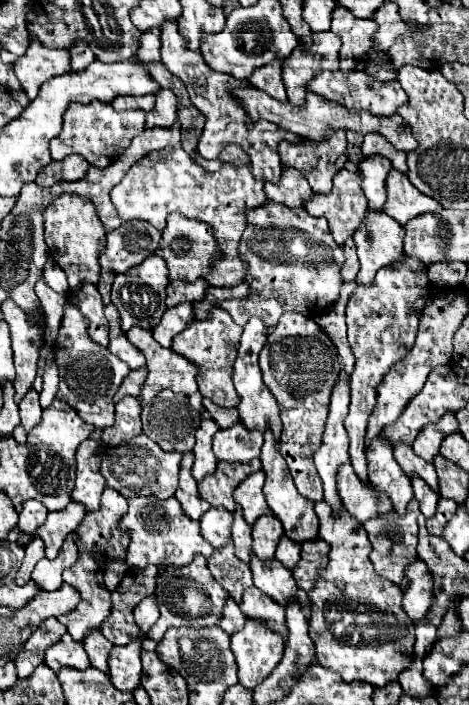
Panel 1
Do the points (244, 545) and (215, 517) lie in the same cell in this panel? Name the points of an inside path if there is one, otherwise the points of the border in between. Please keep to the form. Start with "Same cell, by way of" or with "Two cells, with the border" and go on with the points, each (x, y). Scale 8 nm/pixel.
Two cells, with the border (232, 543), (232, 537), (230, 537), (230, 527), (232, 527), (234, 522), (233, 513)

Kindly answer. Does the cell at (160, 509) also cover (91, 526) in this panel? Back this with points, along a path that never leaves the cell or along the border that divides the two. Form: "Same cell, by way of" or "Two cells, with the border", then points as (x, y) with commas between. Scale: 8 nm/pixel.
Two cells, with the border (127, 565), (126, 551), (130, 544), (130, 532), (129, 530), (123, 530), (119, 524), (121, 523), (121, 518), (123, 518), (128, 510), (128, 499)

